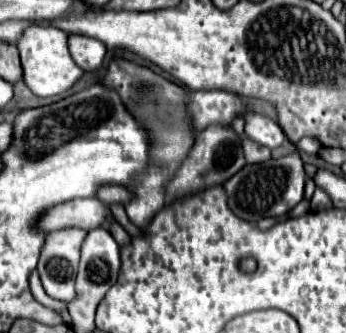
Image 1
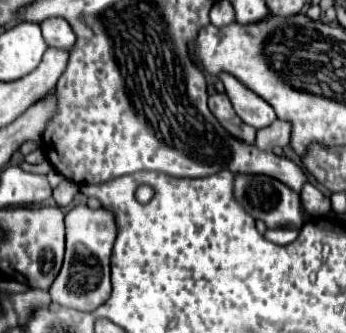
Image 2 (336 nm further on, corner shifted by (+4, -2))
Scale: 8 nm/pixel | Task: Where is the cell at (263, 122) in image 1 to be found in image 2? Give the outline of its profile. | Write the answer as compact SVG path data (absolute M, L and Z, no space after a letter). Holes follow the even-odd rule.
M219 73L219 79L225 85L225 91L233 103L235 113L247 125L251 125L255 129L263 129L277 119L273 107L265 99L261 99L257 93L247 89L237 77L231 77L229 73Z

